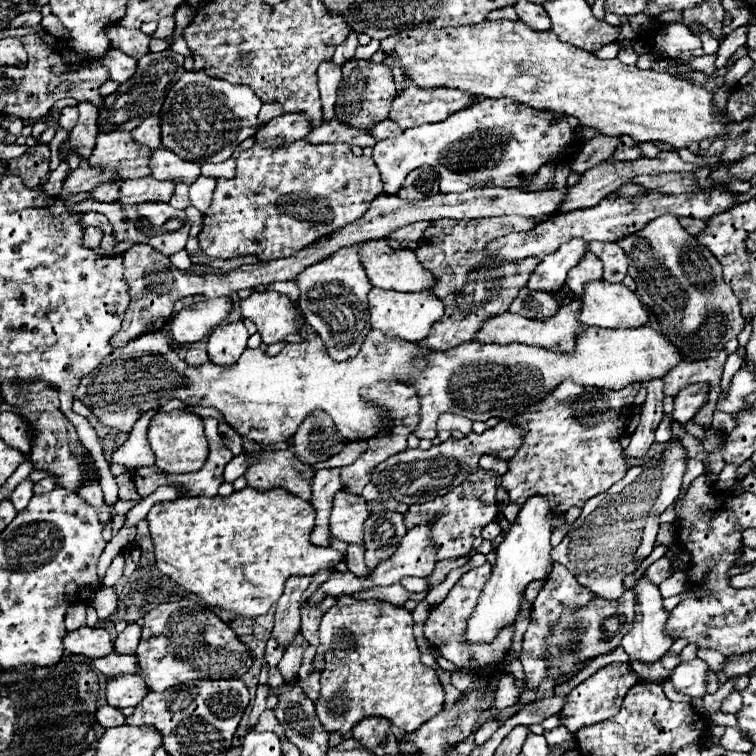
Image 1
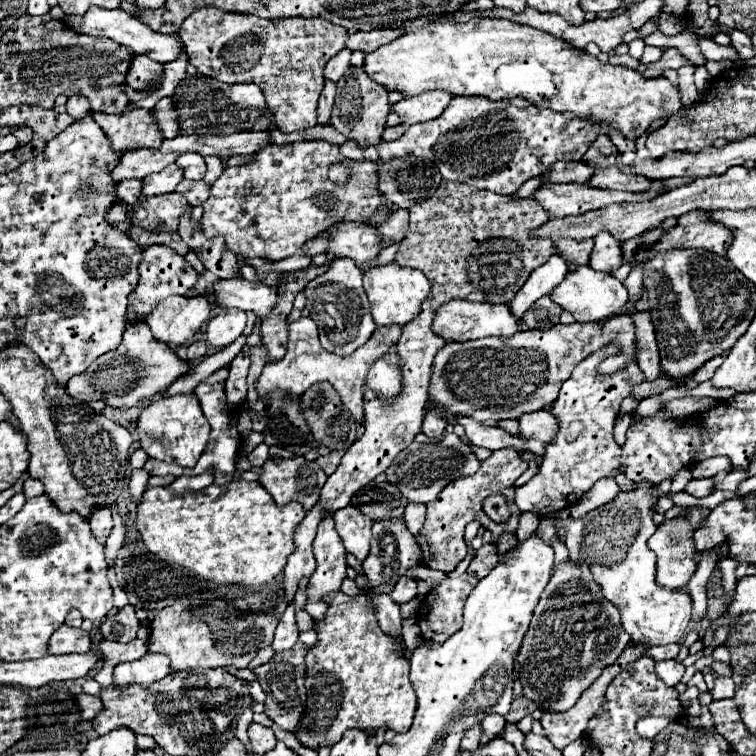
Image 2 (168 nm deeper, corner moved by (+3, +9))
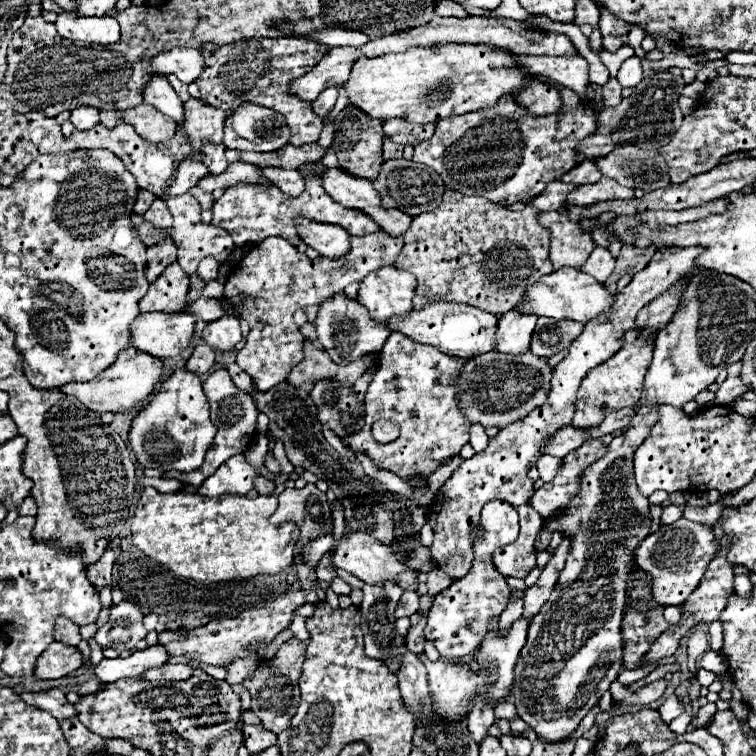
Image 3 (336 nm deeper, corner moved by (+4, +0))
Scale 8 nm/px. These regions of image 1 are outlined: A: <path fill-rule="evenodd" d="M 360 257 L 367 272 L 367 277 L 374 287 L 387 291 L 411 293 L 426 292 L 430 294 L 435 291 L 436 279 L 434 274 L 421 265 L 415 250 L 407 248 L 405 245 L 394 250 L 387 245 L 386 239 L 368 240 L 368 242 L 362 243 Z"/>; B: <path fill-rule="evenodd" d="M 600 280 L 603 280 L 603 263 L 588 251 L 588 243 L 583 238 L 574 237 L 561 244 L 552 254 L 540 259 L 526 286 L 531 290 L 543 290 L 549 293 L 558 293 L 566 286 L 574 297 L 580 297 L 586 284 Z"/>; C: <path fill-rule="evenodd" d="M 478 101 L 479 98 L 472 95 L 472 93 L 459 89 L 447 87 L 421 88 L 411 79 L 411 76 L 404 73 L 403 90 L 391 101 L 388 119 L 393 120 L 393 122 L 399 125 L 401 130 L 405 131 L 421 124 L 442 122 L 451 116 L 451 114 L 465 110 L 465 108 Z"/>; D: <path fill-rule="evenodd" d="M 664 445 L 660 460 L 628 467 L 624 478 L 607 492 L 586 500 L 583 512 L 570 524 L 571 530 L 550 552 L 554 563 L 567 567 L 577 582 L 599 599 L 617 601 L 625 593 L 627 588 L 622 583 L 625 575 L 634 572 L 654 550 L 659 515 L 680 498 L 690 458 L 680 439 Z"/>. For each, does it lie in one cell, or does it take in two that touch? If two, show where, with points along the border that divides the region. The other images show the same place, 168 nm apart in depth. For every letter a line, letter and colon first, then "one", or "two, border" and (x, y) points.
A: one
B: two, border (588, 251), (566, 274), (565, 285)
C: one
D: one

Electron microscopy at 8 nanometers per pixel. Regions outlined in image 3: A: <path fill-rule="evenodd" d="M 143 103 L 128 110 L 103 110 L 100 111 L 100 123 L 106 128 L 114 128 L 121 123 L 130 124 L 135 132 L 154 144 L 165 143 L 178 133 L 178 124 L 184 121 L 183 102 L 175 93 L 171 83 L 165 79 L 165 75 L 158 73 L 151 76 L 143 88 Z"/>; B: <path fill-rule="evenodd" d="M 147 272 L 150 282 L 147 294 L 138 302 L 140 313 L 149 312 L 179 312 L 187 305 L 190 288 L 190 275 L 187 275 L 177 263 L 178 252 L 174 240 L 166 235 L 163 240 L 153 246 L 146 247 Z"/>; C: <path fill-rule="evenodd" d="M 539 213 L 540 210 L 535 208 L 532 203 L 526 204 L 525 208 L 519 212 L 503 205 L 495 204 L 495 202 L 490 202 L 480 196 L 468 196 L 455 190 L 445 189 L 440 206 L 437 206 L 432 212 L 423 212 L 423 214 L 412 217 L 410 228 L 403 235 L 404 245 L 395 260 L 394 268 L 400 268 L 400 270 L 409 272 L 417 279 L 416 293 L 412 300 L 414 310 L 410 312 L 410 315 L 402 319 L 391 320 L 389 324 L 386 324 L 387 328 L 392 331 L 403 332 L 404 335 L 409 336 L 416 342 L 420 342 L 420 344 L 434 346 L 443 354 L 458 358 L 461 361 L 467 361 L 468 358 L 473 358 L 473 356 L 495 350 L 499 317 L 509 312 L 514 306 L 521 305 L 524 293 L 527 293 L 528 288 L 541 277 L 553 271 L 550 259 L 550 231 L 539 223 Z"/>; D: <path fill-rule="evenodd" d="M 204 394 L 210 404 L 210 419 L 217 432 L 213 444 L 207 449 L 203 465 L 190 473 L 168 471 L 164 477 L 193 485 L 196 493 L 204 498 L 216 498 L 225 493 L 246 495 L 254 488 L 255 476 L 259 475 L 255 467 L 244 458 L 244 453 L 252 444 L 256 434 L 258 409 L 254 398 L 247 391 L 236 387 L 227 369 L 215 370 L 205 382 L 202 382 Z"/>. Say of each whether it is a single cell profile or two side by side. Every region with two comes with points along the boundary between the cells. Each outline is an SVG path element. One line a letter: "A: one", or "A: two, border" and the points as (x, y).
A: two, border (143, 103), (149, 103), (178, 123)
B: two, border (176, 261), (172, 261), (150, 283)
C: two, border (414, 309), (433, 301), (456, 301), (475, 305), (480, 309), (494, 313), (498, 317)
D: two, border (242, 454), (237, 453), (225, 460), (197, 488)

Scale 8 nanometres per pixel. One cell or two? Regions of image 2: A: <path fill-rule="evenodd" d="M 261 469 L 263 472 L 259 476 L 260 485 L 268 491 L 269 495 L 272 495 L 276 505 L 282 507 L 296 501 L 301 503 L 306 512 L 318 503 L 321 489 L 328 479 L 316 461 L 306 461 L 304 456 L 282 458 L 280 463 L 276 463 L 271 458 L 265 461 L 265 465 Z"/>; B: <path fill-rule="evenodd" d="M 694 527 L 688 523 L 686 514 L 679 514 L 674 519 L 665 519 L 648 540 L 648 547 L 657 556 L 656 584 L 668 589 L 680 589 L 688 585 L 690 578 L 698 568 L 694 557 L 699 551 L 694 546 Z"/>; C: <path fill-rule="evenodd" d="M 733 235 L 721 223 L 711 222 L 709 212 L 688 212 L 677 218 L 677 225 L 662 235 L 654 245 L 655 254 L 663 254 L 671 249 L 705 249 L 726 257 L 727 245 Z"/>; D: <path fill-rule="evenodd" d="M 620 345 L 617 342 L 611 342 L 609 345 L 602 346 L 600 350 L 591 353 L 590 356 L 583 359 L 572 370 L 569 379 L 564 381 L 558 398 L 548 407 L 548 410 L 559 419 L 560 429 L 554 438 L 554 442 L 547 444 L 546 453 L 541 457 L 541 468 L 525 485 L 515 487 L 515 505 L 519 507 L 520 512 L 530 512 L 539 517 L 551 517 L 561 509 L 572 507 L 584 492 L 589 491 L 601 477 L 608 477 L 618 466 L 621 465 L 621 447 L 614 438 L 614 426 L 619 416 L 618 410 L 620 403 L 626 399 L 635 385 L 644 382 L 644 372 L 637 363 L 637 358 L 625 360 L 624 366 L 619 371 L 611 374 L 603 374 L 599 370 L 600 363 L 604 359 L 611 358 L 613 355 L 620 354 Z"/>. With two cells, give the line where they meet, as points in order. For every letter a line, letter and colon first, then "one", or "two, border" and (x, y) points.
A: one
B: one
C: one
D: one

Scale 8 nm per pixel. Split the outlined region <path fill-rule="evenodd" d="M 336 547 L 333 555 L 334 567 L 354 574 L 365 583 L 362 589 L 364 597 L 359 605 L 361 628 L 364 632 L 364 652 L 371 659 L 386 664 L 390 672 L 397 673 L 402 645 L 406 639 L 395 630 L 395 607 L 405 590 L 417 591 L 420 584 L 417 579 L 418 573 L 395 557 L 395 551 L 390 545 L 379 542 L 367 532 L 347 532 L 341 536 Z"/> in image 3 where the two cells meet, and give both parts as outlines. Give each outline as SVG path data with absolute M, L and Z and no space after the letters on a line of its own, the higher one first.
M347 532L347 534L341 536L341 540L339 540L336 547L333 555L333 564L338 570L354 574L354 576L367 584L379 584L379 582L385 580L392 580L399 584L399 587L404 591L417 591L417 587L420 584L417 579L417 571L409 568L409 566L406 566L395 557L395 551L390 548L390 545L379 542L367 532Z
M385 580L379 584L365 583L362 592L364 597L359 609L361 611L361 628L364 632L364 652L371 659L377 659L386 664L390 672L397 673L400 666L402 645L405 644L406 639L395 630L395 607L404 590L395 581Z

